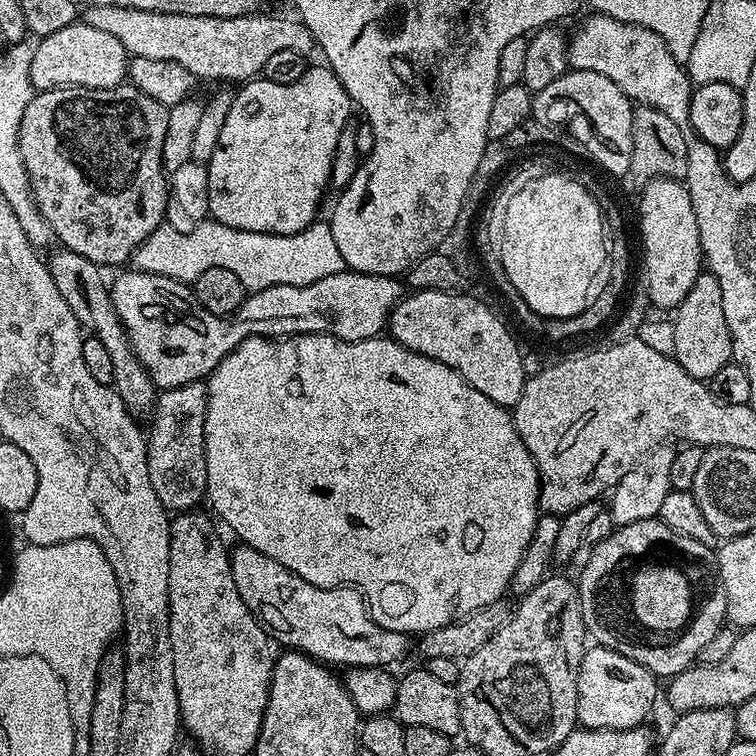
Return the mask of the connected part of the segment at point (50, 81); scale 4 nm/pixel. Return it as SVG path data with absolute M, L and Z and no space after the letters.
M83 22L62 27L55 34L41 37L34 46L30 66L35 91L63 87L108 89L119 87L127 77L129 57L118 38Z

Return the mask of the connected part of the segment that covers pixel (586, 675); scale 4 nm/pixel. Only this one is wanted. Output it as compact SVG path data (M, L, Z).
M589 647L582 658L580 673L576 675L576 719L579 727L594 730L630 730L641 727L656 704L656 684L657 677L638 662L609 648Z

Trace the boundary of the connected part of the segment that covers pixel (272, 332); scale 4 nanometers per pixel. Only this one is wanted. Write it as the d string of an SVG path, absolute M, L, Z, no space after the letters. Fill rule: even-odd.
M345 270L330 274L330 278L318 278L318 282L310 282L306 286L266 286L266 290L251 293L244 305L231 316L215 316L199 304L195 291L187 283L149 272L124 271L128 272L122 273L116 281L111 281L112 302L122 326L128 332L132 348L160 390L204 380L216 369L218 362L222 362L226 354L230 354L251 336L283 338L322 334L346 342L375 340L385 331L389 316L406 292L405 285L399 279Z

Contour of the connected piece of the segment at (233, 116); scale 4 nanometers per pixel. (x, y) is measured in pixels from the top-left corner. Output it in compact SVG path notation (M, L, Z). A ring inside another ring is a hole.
M327 66L308 67L298 82L283 84L253 78L241 88L244 89L235 93L223 123L217 149L206 164L209 217L247 232L273 232L279 236L301 232L317 219L320 199L324 191L329 191L334 150L345 124L349 123L348 111L353 111L354 105L342 82Z

